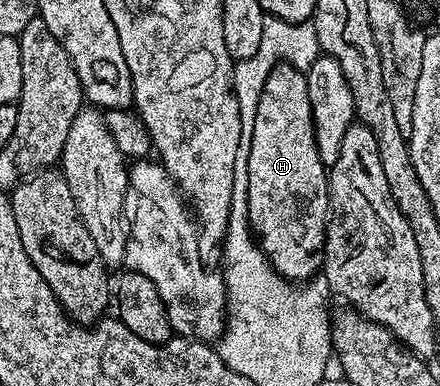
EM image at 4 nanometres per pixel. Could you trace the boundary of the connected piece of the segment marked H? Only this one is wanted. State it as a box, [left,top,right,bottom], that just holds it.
[248,63,330,283]

